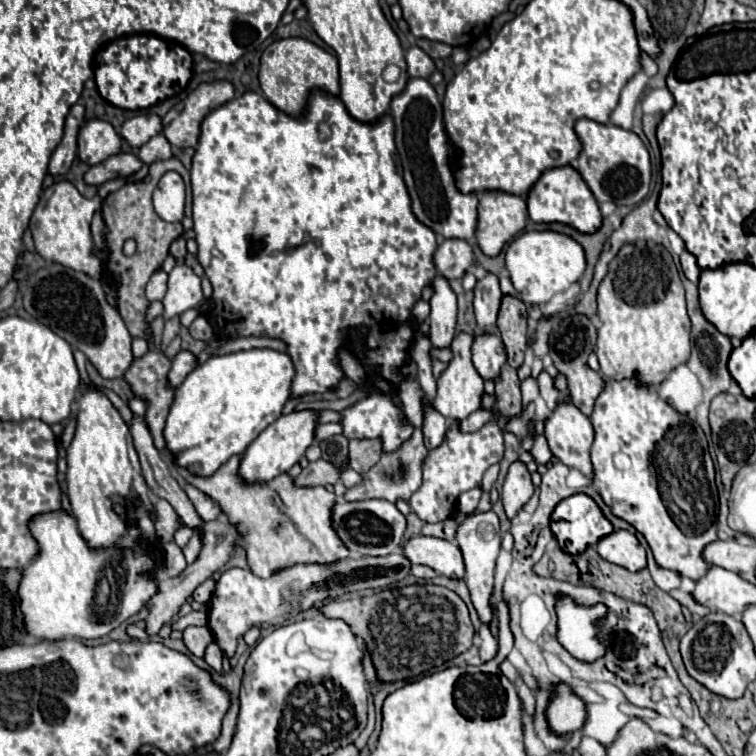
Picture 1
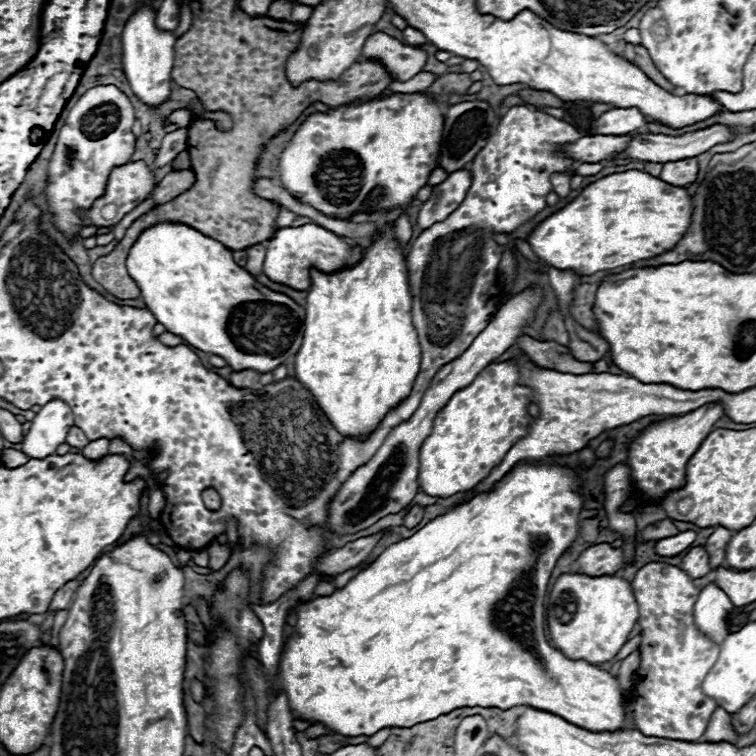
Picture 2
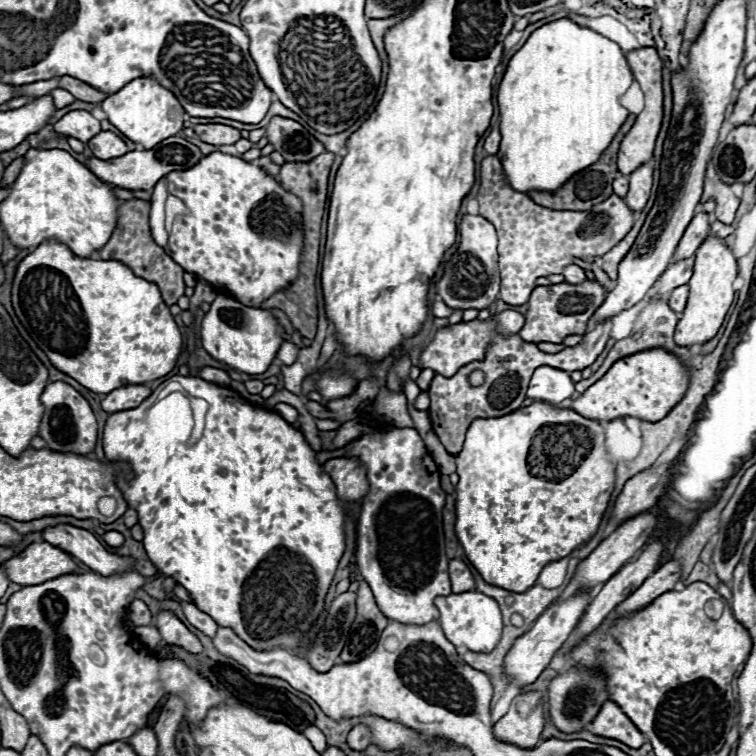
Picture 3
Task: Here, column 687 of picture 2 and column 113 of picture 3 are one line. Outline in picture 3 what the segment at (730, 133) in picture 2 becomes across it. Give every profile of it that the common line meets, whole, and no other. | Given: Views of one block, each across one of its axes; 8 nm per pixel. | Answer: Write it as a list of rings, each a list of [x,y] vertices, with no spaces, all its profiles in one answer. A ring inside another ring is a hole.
[[[98,132],[90,142],[88,142],[88,148],[92,150],[92,154],[100,160],[112,160],[112,158],[118,158],[118,156],[124,156],[128,152],[128,146],[122,138],[118,138],[116,134],[112,132]]]

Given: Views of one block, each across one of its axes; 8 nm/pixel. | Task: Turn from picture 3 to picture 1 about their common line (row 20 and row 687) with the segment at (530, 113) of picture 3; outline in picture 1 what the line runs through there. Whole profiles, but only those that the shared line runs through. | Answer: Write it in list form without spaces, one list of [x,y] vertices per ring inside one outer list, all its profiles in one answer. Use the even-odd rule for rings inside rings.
[[[560,682],[552,690],[544,716],[546,716],[548,730],[554,736],[582,732],[586,722],[586,702],[574,694],[572,686]]]

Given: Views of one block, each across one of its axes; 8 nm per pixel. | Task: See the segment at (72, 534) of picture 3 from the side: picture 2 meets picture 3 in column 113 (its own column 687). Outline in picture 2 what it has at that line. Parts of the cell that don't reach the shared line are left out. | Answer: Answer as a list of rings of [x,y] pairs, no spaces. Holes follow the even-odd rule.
[[[704,546],[692,548],[680,562],[680,568],[690,576],[690,578],[702,578],[706,576],[712,568],[708,562],[708,552]]]

